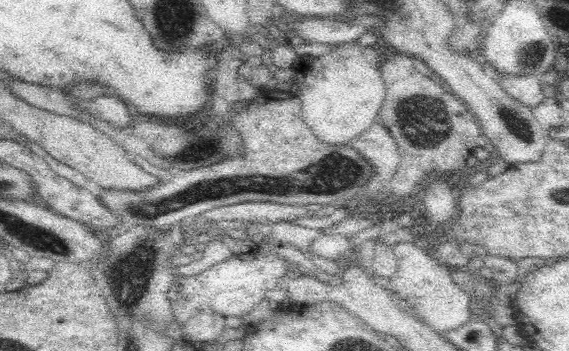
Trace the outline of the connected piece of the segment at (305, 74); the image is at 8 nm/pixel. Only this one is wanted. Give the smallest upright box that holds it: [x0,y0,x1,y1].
[294,43,385,144]

